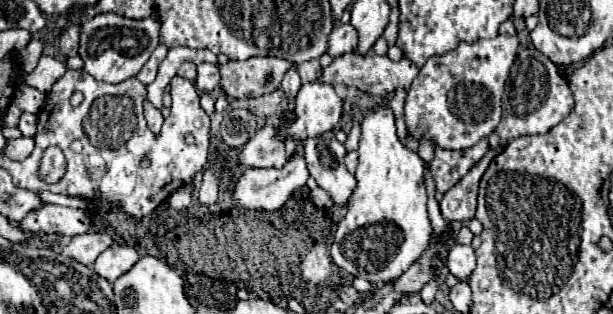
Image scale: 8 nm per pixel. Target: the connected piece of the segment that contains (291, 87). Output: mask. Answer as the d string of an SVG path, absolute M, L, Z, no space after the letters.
M291 66L291 68L285 72L283 82L281 82L281 88L283 88L285 96L287 96L285 106L287 106L287 110L289 110L289 118L293 118L293 96L295 96L297 90L301 88L301 80L299 80L299 74L297 74L297 68L295 68L295 66Z

